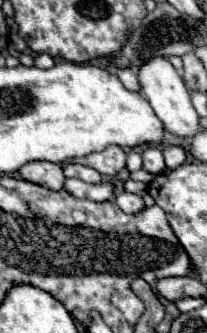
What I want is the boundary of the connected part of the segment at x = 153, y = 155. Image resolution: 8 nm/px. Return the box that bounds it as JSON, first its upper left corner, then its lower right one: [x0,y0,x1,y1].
[142,148,166,174]

